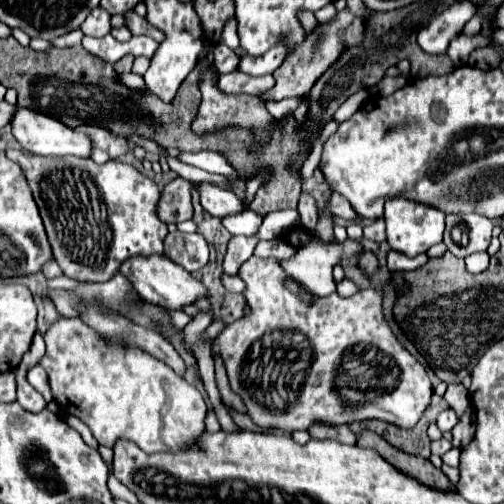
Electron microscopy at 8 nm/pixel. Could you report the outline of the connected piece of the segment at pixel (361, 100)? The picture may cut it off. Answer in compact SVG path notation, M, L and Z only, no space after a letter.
M361 89L357 93L351 95L333 115L333 119L336 119L338 123L342 123L346 119L349 119L358 109L361 109L368 101L370 95L365 90Z

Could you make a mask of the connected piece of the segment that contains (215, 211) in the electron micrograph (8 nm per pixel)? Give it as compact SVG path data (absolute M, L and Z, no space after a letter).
M200 183L198 185L200 193L200 205L204 211L208 211L214 217L226 217L242 211L242 201L228 189L222 189L214 183Z

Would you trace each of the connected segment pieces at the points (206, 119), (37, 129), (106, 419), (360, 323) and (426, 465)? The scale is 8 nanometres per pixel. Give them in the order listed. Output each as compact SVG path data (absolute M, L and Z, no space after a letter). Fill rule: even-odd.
M204 69L204 77L200 77L200 91L202 91L202 105L200 111L192 123L192 129L196 133L206 133L206 131L216 131L226 125L242 125L248 127L256 133L260 141L268 141L268 125L272 125L274 117L268 113L268 109L262 105L262 101L254 95L232 95L232 93L222 93L216 89L216 75L208 75L208 69Z
M18 107L10 125L20 147L34 155L90 157L92 141L84 133L68 129L44 113Z
M62 317L54 321L44 333L44 339L46 339L46 355L40 359L40 365L48 373L48 383L54 401L62 411L72 413L80 421L84 421L92 429L92 435L100 445L113 447L116 439L124 437L134 441L146 453L178 451L202 435L204 417L208 411L202 393L194 385L178 377L164 361L152 357L150 353L146 353L136 345L116 341L98 333L96 329L88 327L82 319Z
M255 255L241 265L238 276L246 283L242 295L250 313L228 325L212 341L212 357L224 361L230 389L240 395L252 423L264 429L292 433L296 429L306 431L312 423L350 425L364 419L382 419L400 429L410 429L420 421L430 405L432 385L424 367L398 343L384 321L380 291L370 287L346 299L332 293L328 297L314 297L314 303L306 305L298 295L284 287L284 281L290 277L282 271L276 259L258 259ZM376 377L396 379L392 387L380 385L378 391Z
M364 431L356 445L368 447L368 449L376 449L380 453L380 457L384 457L388 463L392 463L404 475L420 481L422 485L426 485L430 489L454 491L454 485L448 481L448 477L442 471L438 471L430 461L426 461L422 457L410 457L410 455L402 453L400 449L394 449L392 445L388 445L382 437L378 437L372 431L368 431L368 433Z

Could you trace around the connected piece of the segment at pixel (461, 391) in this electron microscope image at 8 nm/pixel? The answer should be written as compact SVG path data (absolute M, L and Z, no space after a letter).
M448 385L448 391L444 395L444 399L448 401L450 409L456 411L458 419L466 413L466 409L470 407L470 401L466 399L468 397L468 391L464 389L464 385Z

